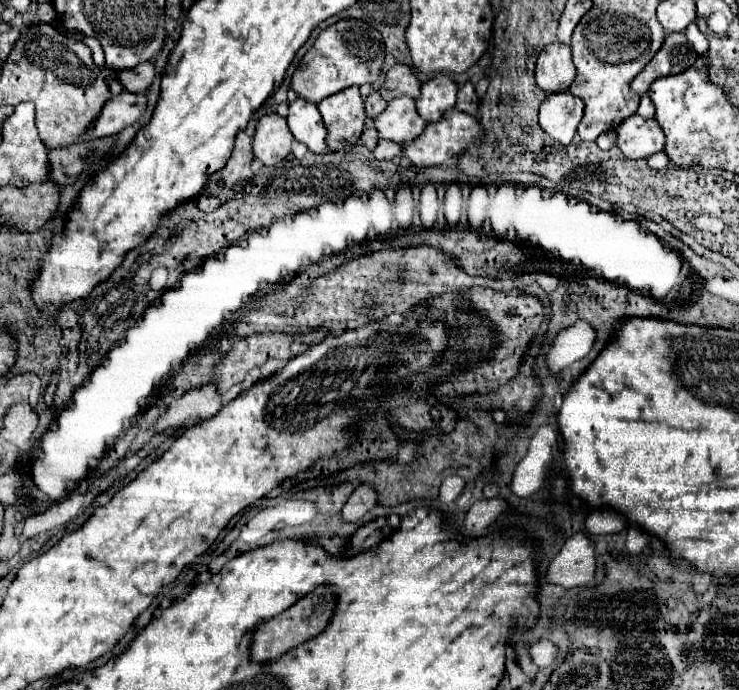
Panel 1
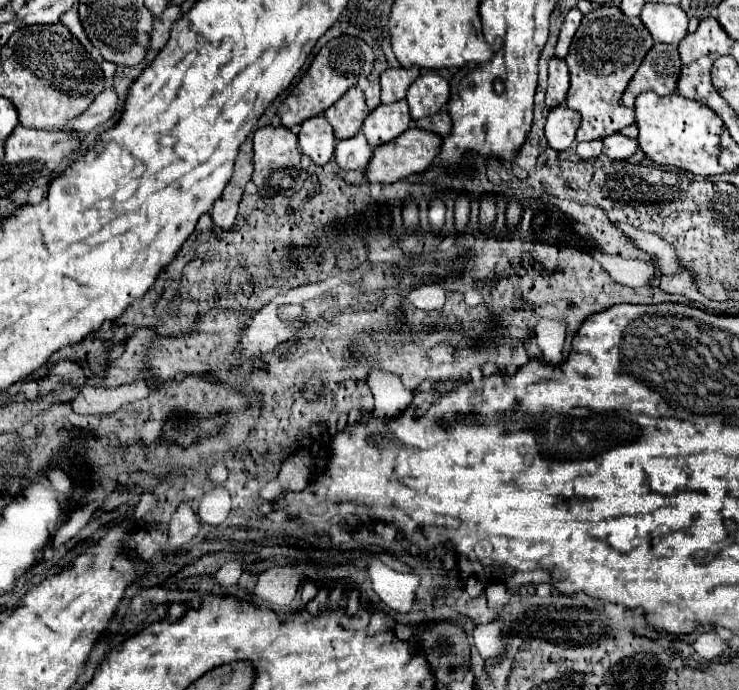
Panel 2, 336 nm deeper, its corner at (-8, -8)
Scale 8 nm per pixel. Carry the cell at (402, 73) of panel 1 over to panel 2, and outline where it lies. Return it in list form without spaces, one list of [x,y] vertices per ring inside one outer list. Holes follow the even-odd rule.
[[[419,67],[385,69],[379,75],[379,81],[381,81],[381,103],[395,103],[399,99],[405,99],[405,93],[407,93],[411,81],[415,81],[417,77],[419,77]]]

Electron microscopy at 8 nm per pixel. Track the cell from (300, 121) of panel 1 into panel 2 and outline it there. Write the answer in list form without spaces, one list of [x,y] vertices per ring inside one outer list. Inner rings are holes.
[[[319,115],[311,117],[311,121],[303,121],[299,131],[299,147],[315,165],[325,165],[329,159],[333,159],[335,137],[333,131],[323,129],[325,125],[325,117]]]

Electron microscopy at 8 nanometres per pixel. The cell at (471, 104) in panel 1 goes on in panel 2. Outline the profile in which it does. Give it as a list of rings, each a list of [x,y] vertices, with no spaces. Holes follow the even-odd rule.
[[[447,109],[431,115],[431,117],[423,117],[419,121],[415,121],[415,125],[419,129],[425,129],[425,131],[431,131],[431,133],[437,133],[441,137],[445,137],[449,131],[451,131],[451,119],[449,119],[449,113]]]

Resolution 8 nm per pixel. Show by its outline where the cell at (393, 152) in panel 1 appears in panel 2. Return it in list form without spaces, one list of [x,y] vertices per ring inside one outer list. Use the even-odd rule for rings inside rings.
[[[357,133],[355,137],[349,139],[341,139],[337,141],[335,147],[335,161],[339,165],[339,169],[359,169],[365,171],[367,161],[371,159],[373,147],[367,145],[363,133]]]

